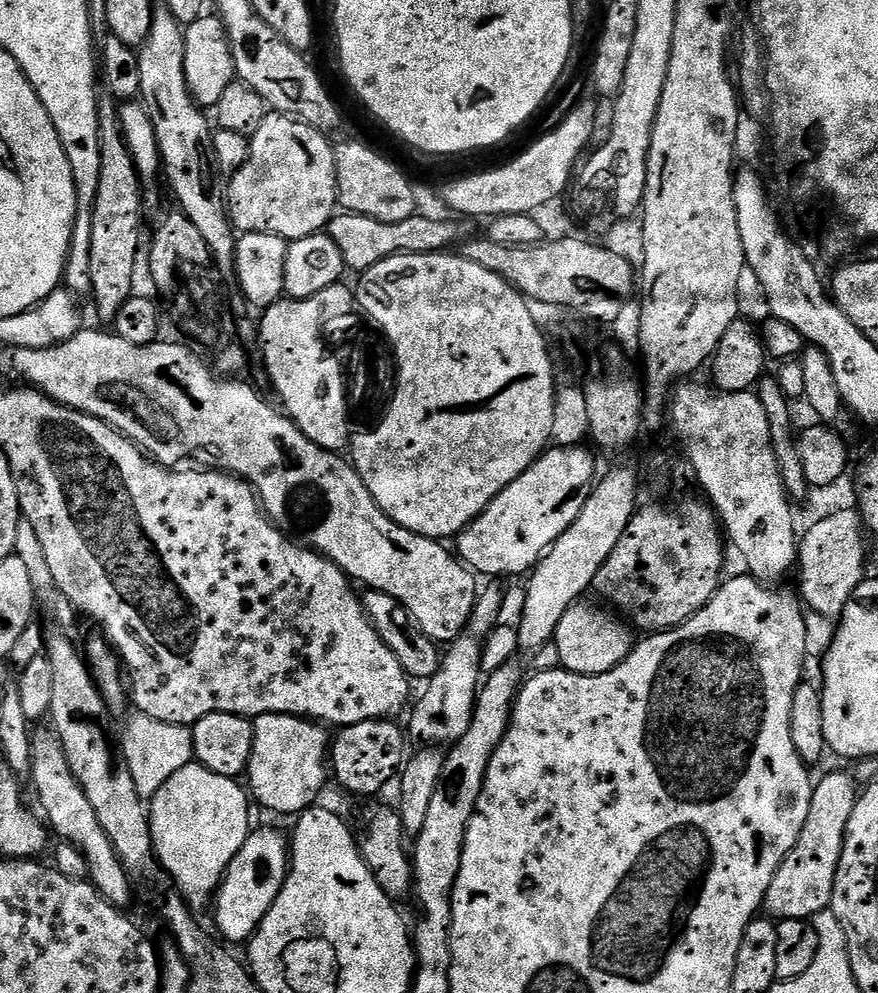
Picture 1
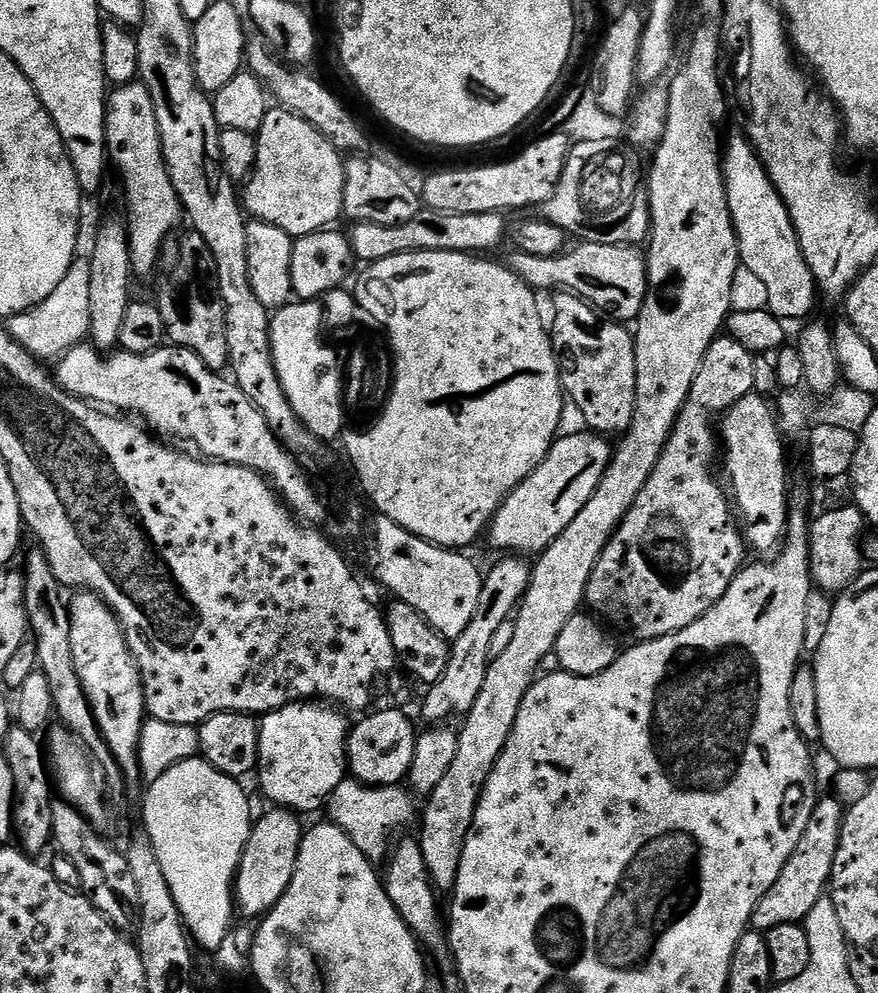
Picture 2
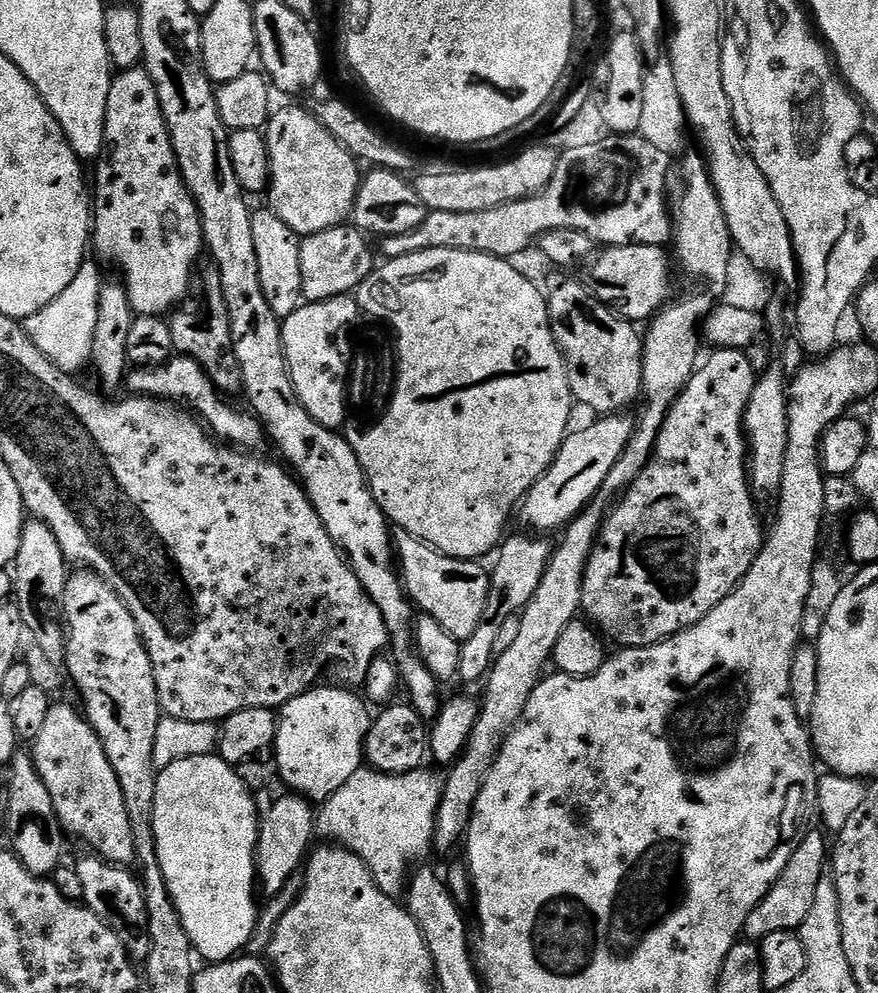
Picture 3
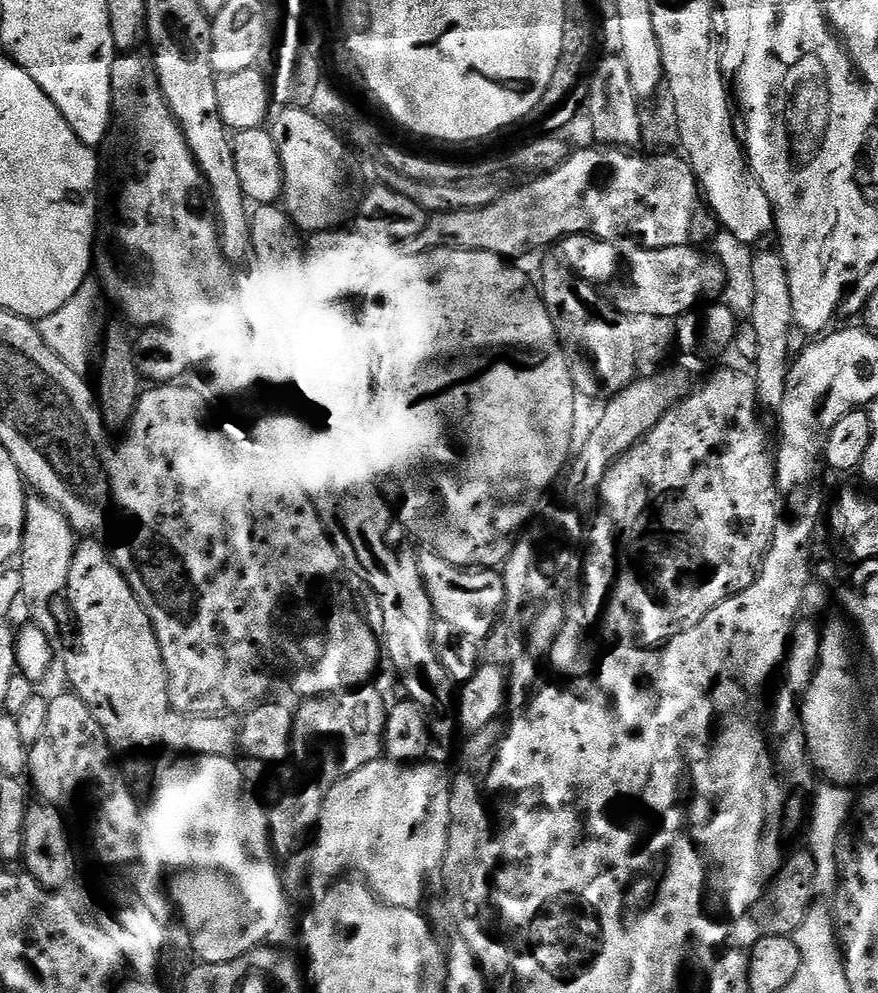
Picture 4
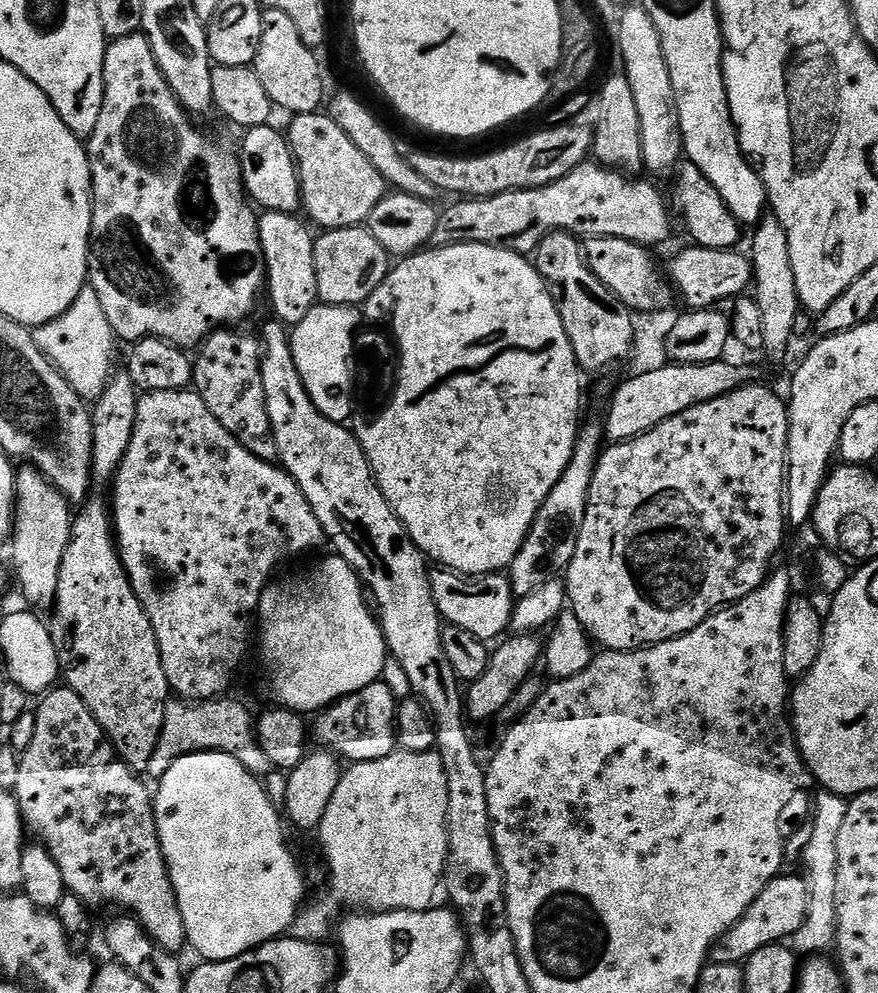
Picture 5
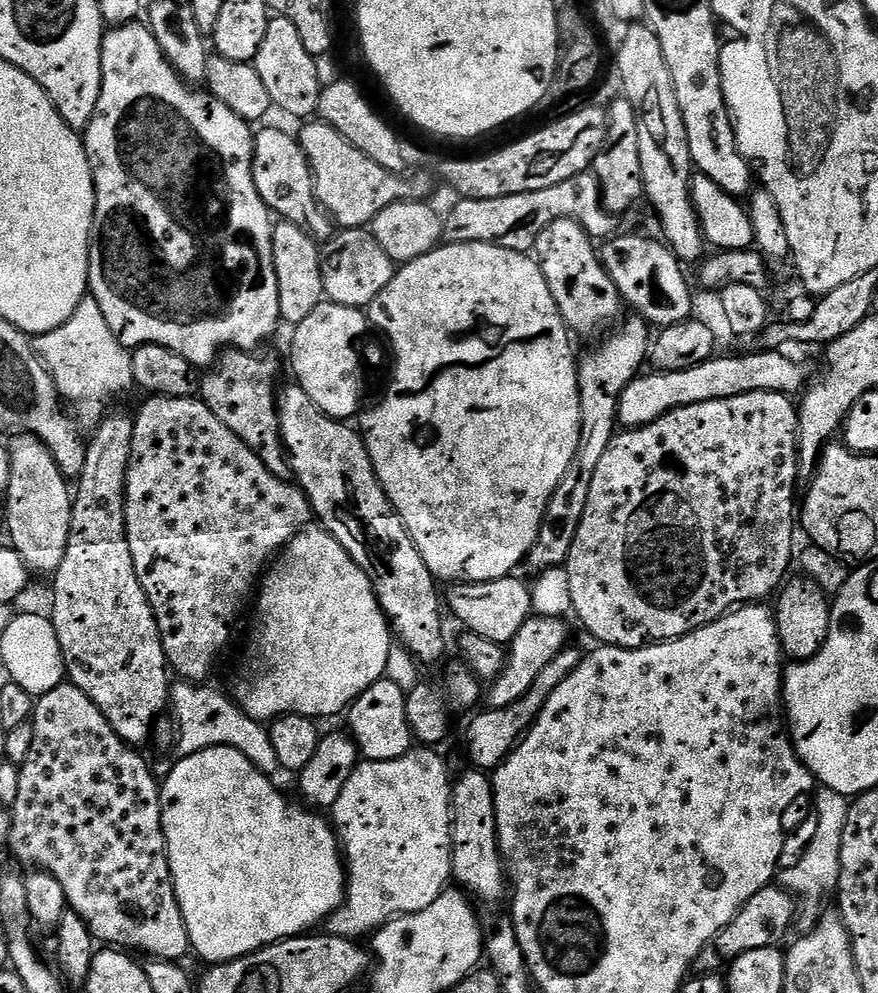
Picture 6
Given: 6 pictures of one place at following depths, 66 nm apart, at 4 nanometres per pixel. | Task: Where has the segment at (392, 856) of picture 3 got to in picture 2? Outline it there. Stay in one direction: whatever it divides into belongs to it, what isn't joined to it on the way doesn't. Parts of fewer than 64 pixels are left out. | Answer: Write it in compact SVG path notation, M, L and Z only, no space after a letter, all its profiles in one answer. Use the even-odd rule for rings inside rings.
M345 778L326 805L331 823L336 824L362 850L362 854L370 861L383 861L389 855L390 845L399 828L404 828L412 819L417 819L418 804L414 801L413 793L404 786L391 788L372 788L369 784L361 784L359 780Z

